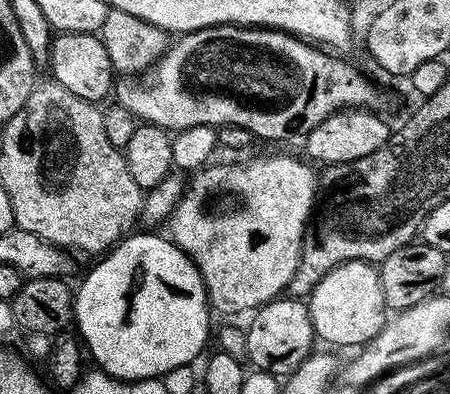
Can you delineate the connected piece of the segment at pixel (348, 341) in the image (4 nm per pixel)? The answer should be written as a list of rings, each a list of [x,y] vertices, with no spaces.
[[[344,262],[336,266],[306,298],[317,339],[332,346],[359,348],[384,327],[386,307],[379,269],[371,262]]]

